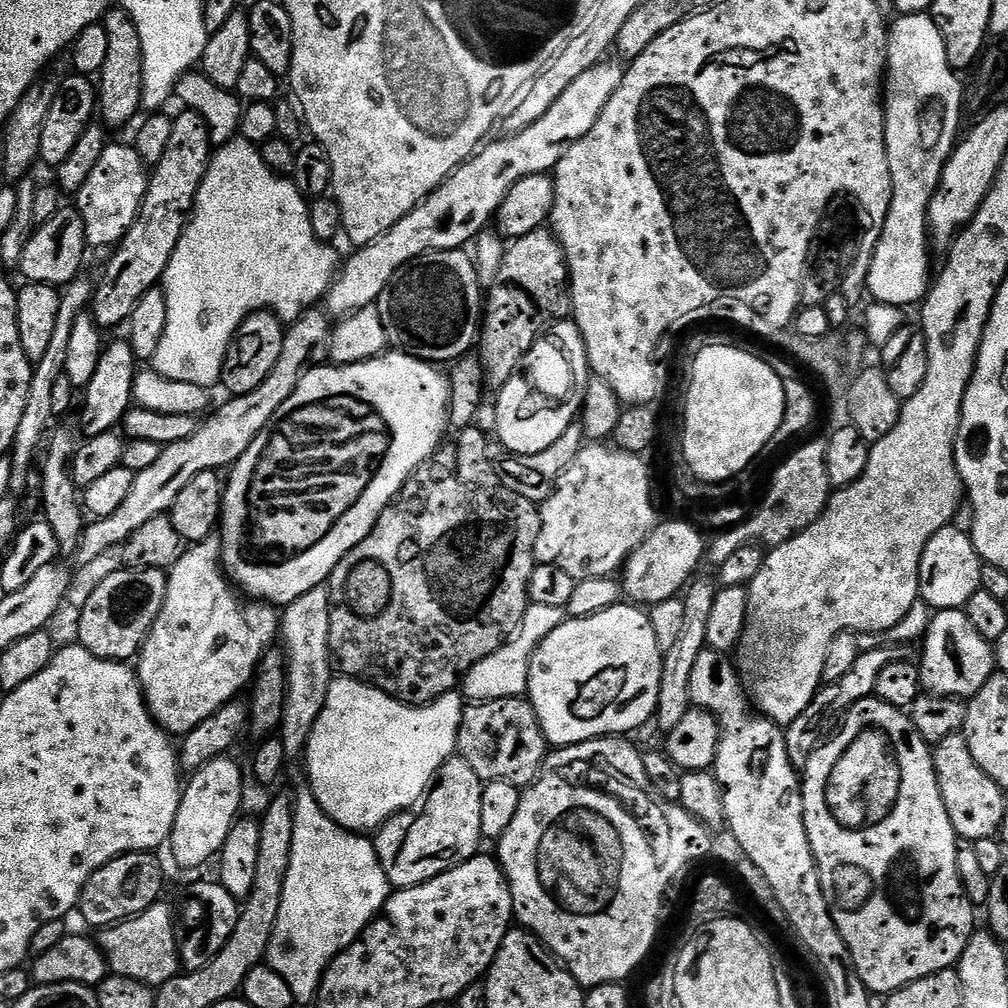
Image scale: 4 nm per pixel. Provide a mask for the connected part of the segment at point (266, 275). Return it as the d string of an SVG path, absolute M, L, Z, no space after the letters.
M236 138L229 144L224 144L215 149L211 164L208 165L208 173L202 182L202 186L196 195L196 206L192 209L192 215L188 224L184 228L184 233L180 236L178 246L170 258L170 262L164 271L162 287L166 294L166 334L162 334L162 342L158 350L151 358L151 371L162 374L174 382L194 382L194 386L202 386L211 389L220 384L220 375L224 369L224 356L228 353L228 347L236 331L240 329L240 324L247 316L261 310L271 310L284 322L295 322L305 312L313 306L319 305L328 294L334 277L338 272L338 260L336 264L336 252L325 241L319 240L314 234L312 225L312 213L310 211L309 201L305 193L301 192L299 187L291 179L279 176L273 172L272 167L260 157L259 147L255 143L243 138Z

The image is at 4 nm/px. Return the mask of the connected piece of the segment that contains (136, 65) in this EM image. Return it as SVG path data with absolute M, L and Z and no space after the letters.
M105 12L102 25L109 36L109 50L106 53L106 62L98 73L98 116L105 129L113 130L112 128L126 127L139 114L140 103L145 103L144 55L142 38L138 38L138 30L127 12Z

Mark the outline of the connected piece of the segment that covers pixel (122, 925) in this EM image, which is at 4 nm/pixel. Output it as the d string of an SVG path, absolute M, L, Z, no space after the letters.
M164 902L151 904L140 915L122 920L103 929L98 944L115 975L141 980L149 986L159 986L181 975L182 961L178 947L178 928L172 925L172 912Z

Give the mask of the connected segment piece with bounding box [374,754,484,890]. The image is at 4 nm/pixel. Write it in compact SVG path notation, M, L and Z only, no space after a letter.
M456 754L440 767L418 810L399 812L380 825L374 836L376 853L393 889L425 884L481 851L483 793L484 784L478 774Z

